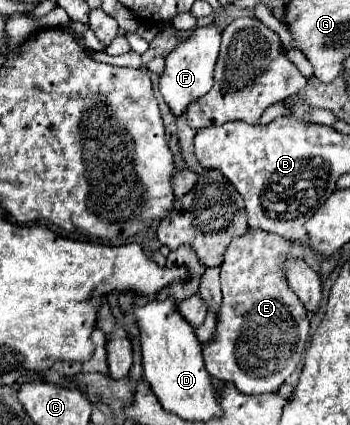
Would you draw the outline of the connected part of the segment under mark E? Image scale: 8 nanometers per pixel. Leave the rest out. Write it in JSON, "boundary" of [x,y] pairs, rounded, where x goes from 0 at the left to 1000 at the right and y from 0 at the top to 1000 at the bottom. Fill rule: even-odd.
{"boundary":[[[711,539],[700,553],[666,558],[631,619],[637,713],[609,774],[609,793],[580,807],[580,849],[603,887],[671,901],[671,911],[700,929],[751,929],[791,920],[809,896],[849,868],[871,821],[871,802],[883,788],[883,746],[866,713],[826,675],[820,647],[809,642],[814,614],[826,609],[866,609],[866,581],[797,553],[746,539]]]}

